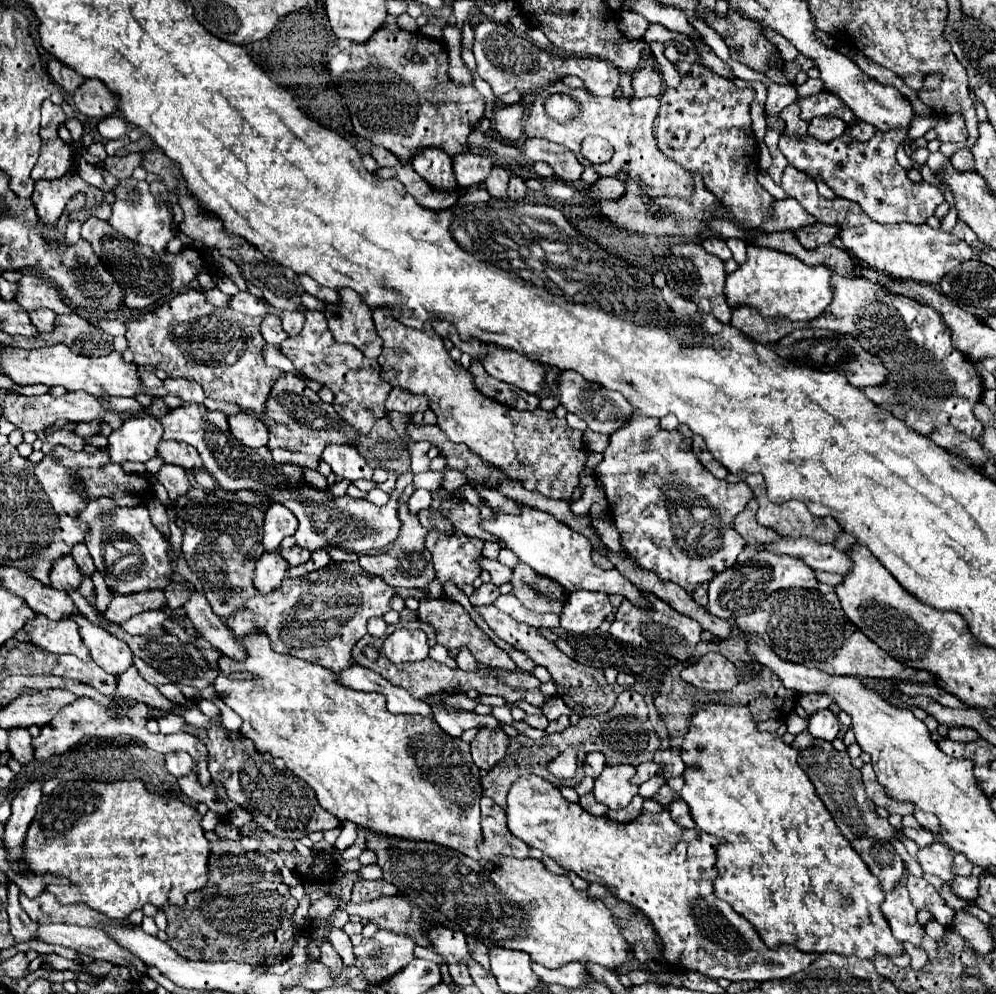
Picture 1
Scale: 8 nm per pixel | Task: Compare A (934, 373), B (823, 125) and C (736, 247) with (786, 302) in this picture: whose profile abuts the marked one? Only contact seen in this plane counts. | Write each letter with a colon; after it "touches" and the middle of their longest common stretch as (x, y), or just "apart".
A: touches (833, 290)
B: apart
C: touches (745, 255)

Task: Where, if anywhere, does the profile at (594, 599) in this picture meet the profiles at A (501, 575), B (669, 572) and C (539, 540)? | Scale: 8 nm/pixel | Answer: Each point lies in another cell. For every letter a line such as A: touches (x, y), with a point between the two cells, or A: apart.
A: apart
B: apart
C: touches (590, 591)

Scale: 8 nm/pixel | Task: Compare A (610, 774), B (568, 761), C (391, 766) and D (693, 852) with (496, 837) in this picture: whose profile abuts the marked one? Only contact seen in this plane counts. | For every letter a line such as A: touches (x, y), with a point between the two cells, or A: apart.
A: apart
B: apart
C: touches (481, 829)
D: touches (512, 833)

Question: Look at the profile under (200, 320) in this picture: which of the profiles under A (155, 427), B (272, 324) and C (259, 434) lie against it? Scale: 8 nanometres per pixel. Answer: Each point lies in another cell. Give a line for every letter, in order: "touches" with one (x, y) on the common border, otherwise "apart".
A: apart
B: touches (260, 332)
C: touches (249, 412)

